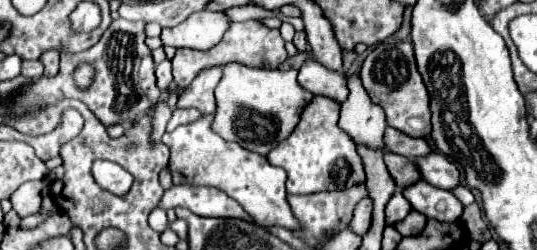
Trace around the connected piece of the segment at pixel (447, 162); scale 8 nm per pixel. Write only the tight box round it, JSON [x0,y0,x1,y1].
[414,152,460,190]

